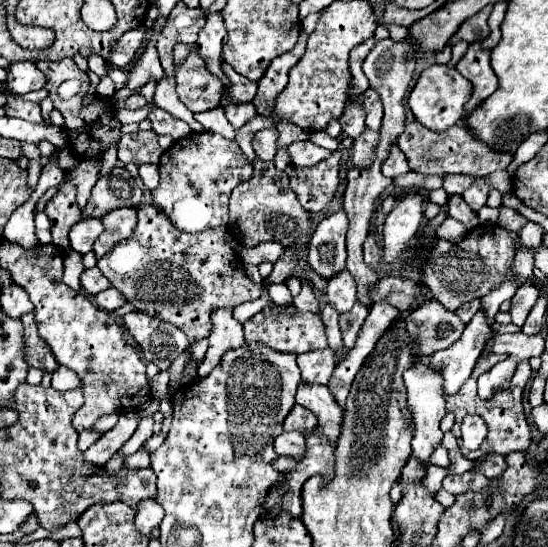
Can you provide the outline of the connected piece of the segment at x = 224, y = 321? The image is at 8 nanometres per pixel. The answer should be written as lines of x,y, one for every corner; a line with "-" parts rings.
219,309
215,311
215,315
211,315
211,321
213,321
213,329
209,337
209,351
205,355
203,365
197,371
199,377
207,377
219,365
225,351
245,345
243,325
233,319
231,311

